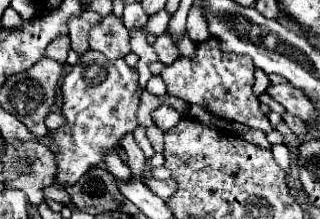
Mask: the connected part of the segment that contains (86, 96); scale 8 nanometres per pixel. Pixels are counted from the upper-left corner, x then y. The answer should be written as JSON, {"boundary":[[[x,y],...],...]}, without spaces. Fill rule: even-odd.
{"boundary":[[[91,52],[85,54],[85,58],[81,58],[63,78],[63,116],[67,118],[67,126],[59,128],[53,134],[47,134],[51,138],[53,144],[59,146],[59,160],[57,160],[57,176],[55,176],[55,184],[59,188],[69,188],[73,186],[89,168],[97,166],[103,162],[103,154],[107,150],[117,148],[117,138],[121,138],[121,134],[133,132],[137,128],[137,108],[139,108],[139,90],[137,90],[137,70],[129,68],[125,64],[125,60],[117,60],[117,62],[109,62],[101,52]]]}

